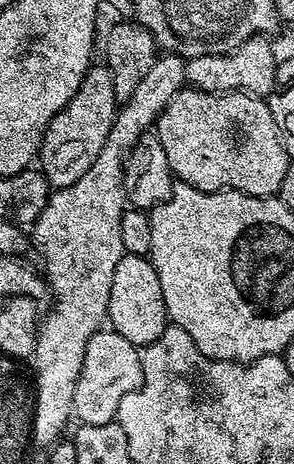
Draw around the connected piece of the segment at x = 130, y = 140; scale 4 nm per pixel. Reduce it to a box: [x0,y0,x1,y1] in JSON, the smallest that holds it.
[32,52,187,444]

